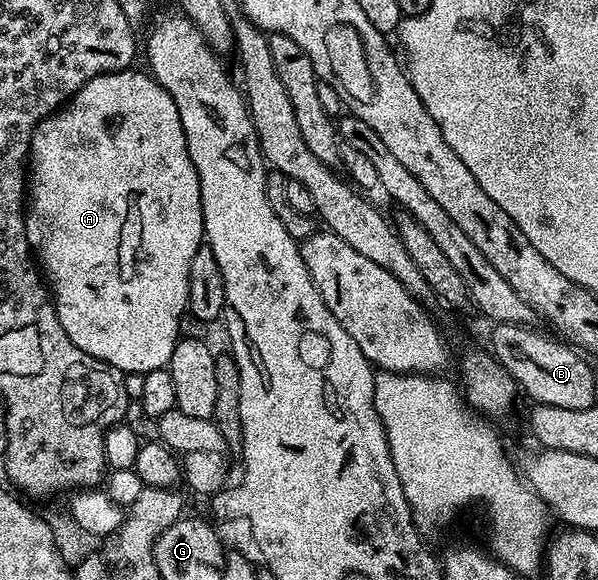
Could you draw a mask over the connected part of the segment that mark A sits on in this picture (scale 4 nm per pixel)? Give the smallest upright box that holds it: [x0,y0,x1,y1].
[25,70,205,375]

